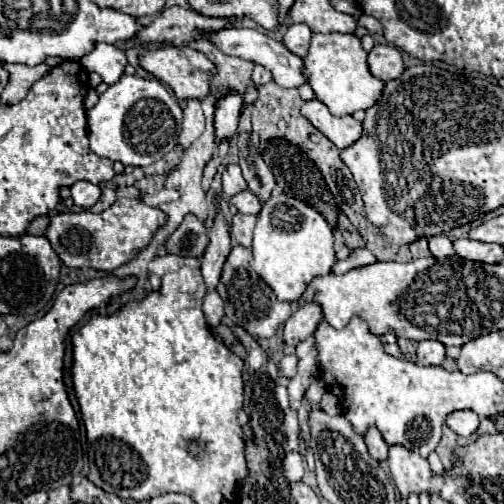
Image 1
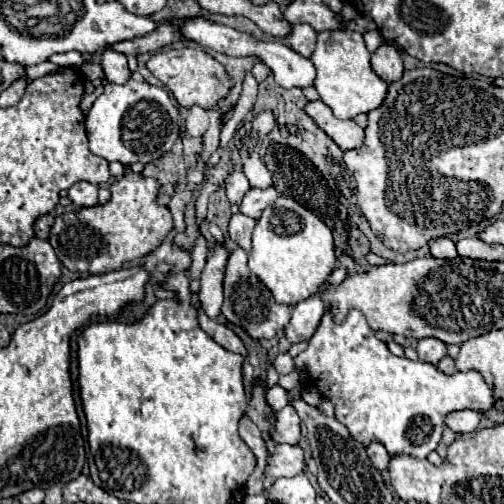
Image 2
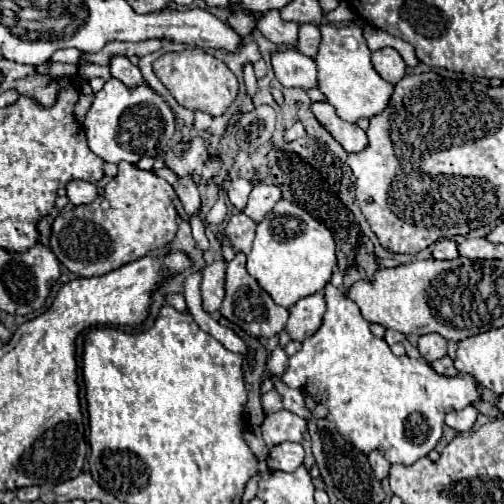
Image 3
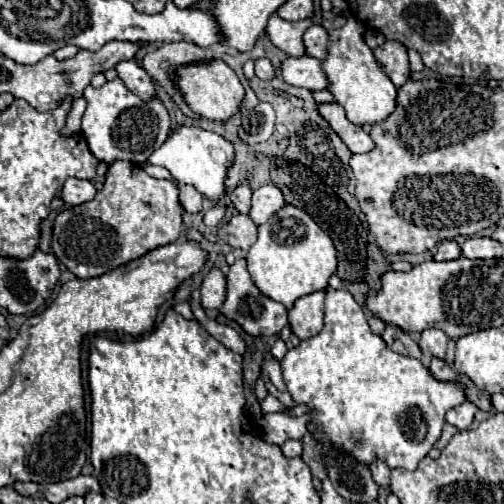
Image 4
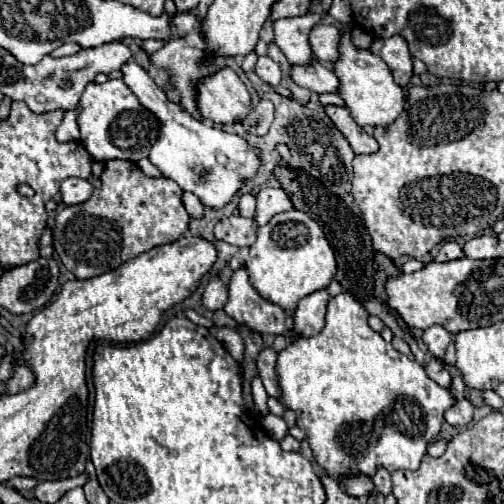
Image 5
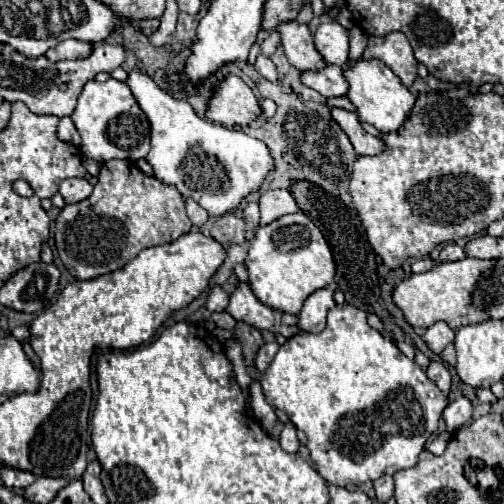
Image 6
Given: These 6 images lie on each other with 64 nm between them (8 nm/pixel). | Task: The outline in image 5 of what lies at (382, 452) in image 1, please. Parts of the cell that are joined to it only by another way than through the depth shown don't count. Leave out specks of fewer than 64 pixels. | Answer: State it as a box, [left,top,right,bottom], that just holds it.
[372,468,392,496]

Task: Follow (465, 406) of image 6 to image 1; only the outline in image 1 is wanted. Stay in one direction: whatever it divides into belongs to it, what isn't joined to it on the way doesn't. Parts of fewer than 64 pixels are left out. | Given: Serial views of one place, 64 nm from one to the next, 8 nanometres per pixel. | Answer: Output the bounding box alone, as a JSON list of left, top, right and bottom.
[446,410,480,436]

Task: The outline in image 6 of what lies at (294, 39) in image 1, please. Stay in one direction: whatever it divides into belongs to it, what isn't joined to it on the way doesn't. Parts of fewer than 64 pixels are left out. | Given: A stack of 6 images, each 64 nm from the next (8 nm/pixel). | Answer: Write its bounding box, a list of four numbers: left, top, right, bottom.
[314,20,348,66]

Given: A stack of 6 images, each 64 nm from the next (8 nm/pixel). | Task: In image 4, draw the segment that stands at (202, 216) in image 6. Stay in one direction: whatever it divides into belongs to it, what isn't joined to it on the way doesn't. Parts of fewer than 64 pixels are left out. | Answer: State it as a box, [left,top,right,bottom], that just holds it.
[178,184,202,213]

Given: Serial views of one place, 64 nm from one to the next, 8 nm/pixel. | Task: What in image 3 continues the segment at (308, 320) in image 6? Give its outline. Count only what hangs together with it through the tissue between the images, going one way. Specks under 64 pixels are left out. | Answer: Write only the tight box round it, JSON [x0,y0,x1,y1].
[286,292,326,342]

